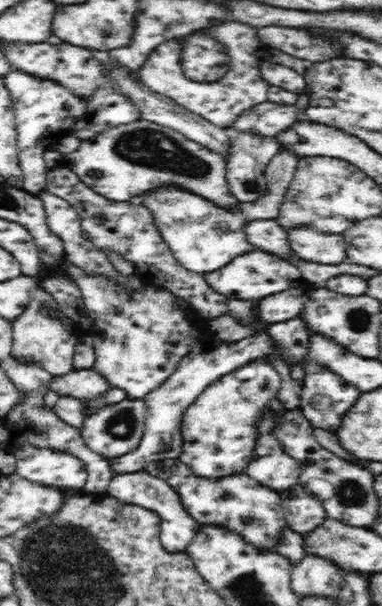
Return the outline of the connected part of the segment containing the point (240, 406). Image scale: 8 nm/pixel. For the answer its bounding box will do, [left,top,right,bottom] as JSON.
[178,359,281,479]

